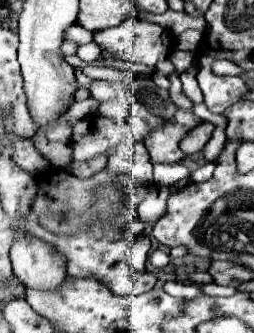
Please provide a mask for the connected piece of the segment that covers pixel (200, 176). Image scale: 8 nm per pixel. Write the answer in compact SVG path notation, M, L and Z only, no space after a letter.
M208 162L208 164L204 164L202 168L198 168L196 172L192 172L190 180L192 180L192 182L206 182L206 180L212 178L212 172L214 172L214 162Z

